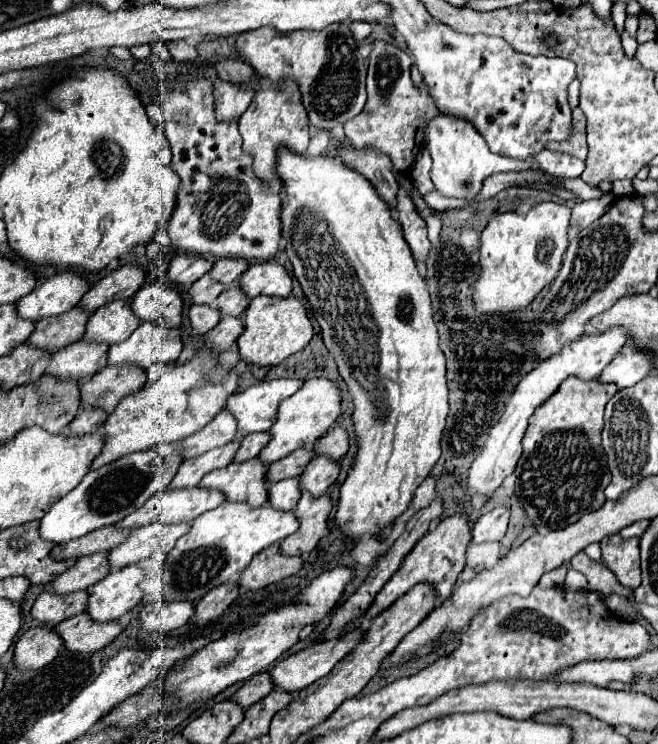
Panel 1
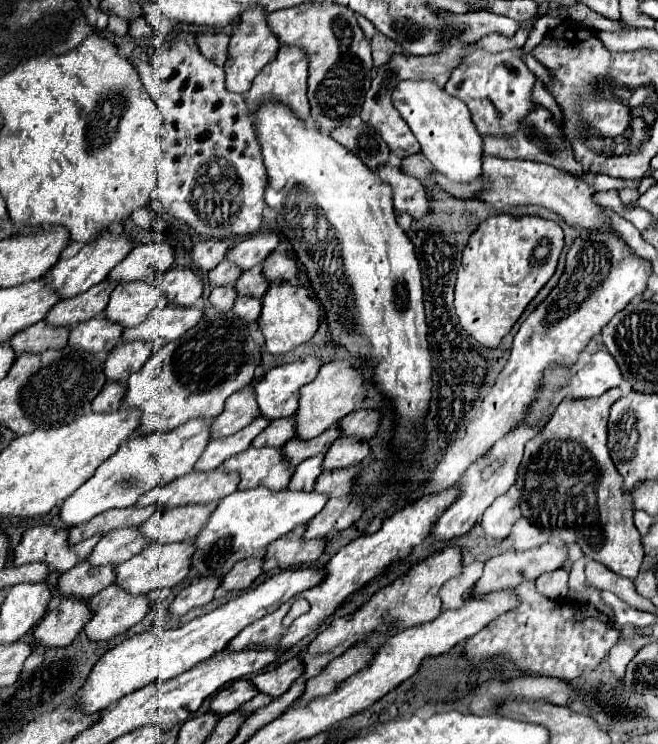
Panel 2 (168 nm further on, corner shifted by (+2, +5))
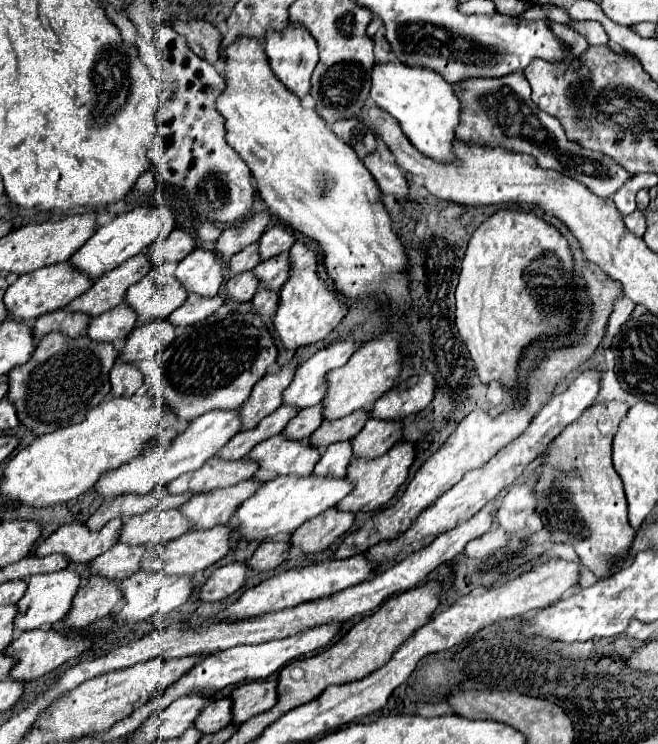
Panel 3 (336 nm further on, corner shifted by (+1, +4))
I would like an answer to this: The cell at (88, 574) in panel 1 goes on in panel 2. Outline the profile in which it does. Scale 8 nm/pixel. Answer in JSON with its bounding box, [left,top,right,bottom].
[87,528,145,566]

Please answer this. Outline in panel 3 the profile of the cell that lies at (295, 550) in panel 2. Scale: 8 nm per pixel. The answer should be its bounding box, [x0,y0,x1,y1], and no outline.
[290,507,354,553]

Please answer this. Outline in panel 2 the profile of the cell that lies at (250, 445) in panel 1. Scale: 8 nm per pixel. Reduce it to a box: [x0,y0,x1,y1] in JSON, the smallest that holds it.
[251,418,295,448]

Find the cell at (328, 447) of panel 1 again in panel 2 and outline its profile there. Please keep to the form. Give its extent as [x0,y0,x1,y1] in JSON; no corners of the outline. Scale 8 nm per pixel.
[339,410,381,440]

